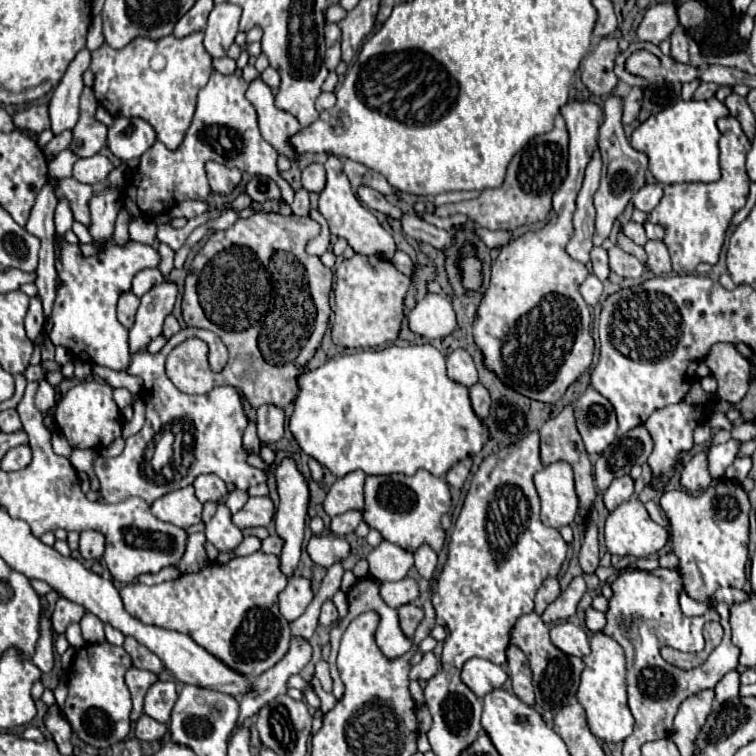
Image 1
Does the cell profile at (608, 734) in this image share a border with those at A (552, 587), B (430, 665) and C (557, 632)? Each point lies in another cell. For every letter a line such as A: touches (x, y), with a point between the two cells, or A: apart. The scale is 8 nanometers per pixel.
A: apart
B: apart
C: touches (590, 648)

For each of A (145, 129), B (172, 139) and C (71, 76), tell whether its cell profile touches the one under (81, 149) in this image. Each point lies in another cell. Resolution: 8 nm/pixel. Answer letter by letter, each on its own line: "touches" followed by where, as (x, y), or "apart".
A: touches (107, 135)
B: touches (94, 96)
C: touches (78, 108)

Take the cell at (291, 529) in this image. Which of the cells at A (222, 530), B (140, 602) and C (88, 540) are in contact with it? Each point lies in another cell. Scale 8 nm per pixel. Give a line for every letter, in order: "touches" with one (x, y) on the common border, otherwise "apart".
A: apart
B: touches (281, 570)
C: apart

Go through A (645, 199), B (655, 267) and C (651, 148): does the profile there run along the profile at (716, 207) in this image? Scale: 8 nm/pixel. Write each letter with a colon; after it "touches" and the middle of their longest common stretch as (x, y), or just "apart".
A: touches (659, 201)
B: touches (669, 256)
C: touches (718, 160)

